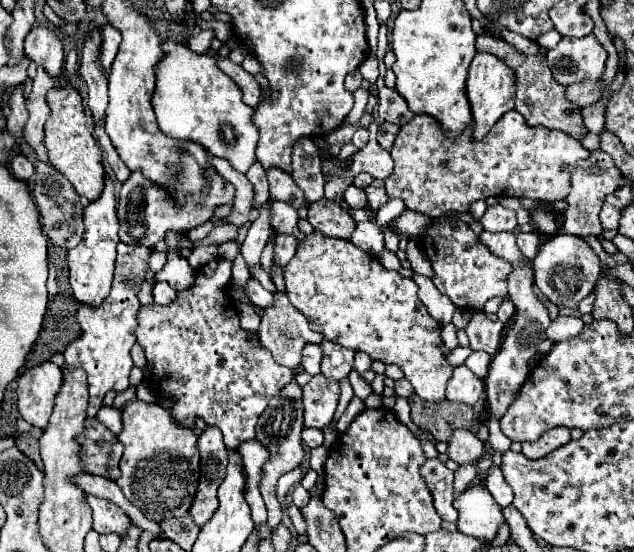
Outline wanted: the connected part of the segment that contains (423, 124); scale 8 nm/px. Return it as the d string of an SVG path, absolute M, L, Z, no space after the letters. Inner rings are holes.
M507 111L495 125L493 131L481 141L473 143L469 135L469 127L459 137L445 137L439 123L433 117L419 115L405 123L393 143L391 157L395 161L393 173L383 181L389 199L403 199L405 209L417 211L421 215L429 215L431 219L443 217L447 213L467 213L471 203L479 199L487 199L491 195L501 197L527 197L537 201L557 201L565 199L571 191L571 173L575 171L577 161L587 159L589 151L573 137L565 135L563 131L553 131L547 127L531 127L521 119L521 113Z

